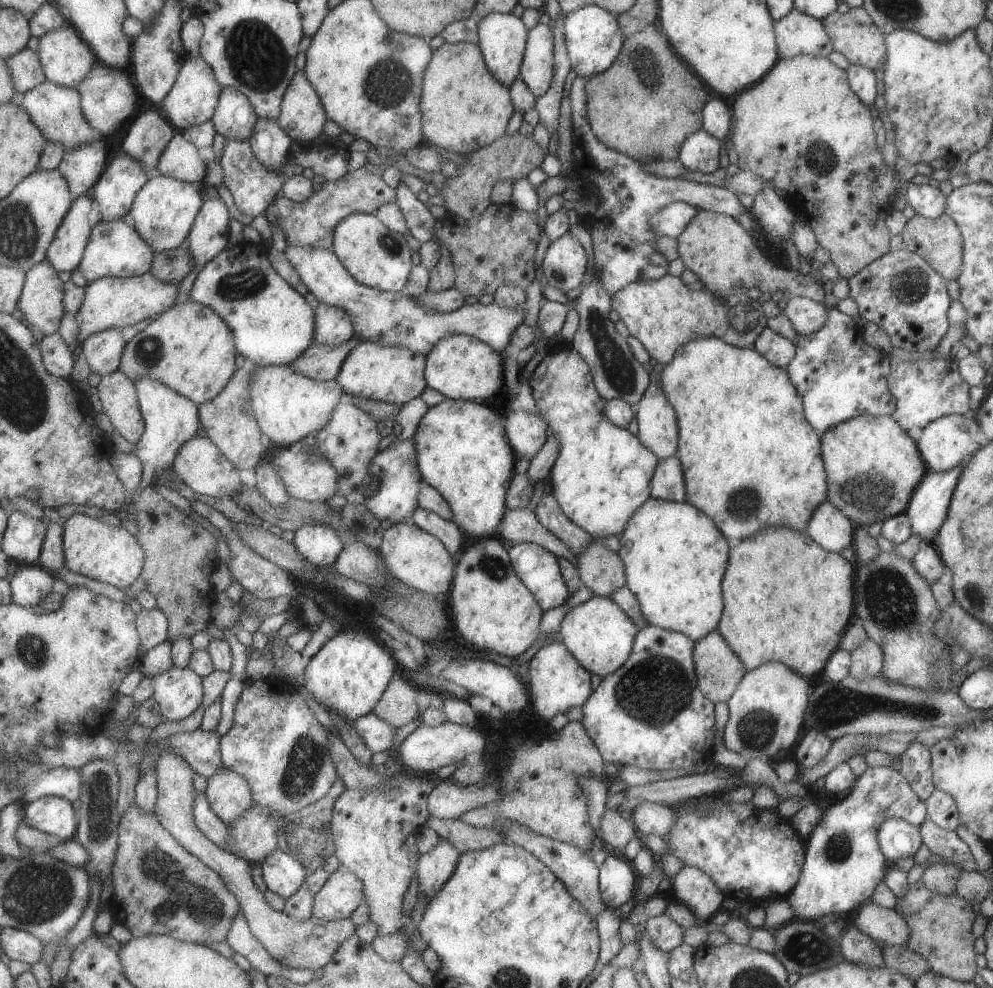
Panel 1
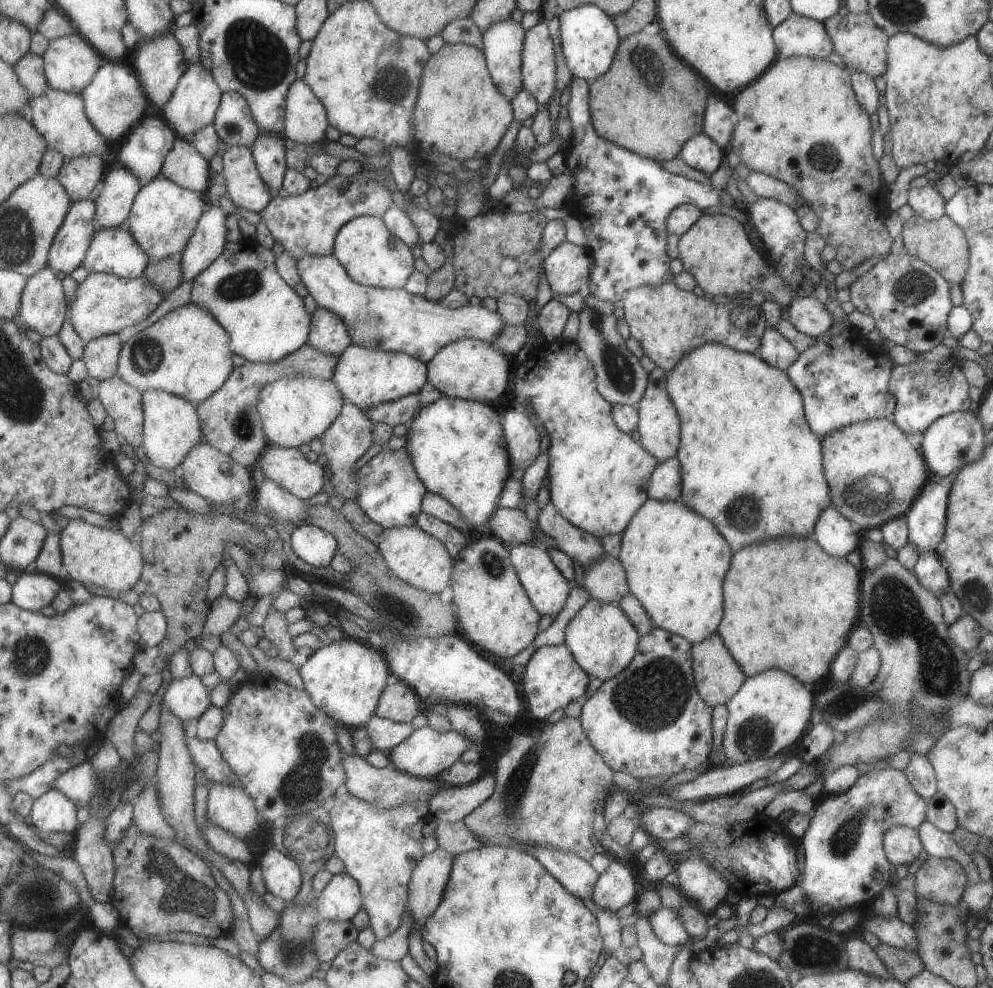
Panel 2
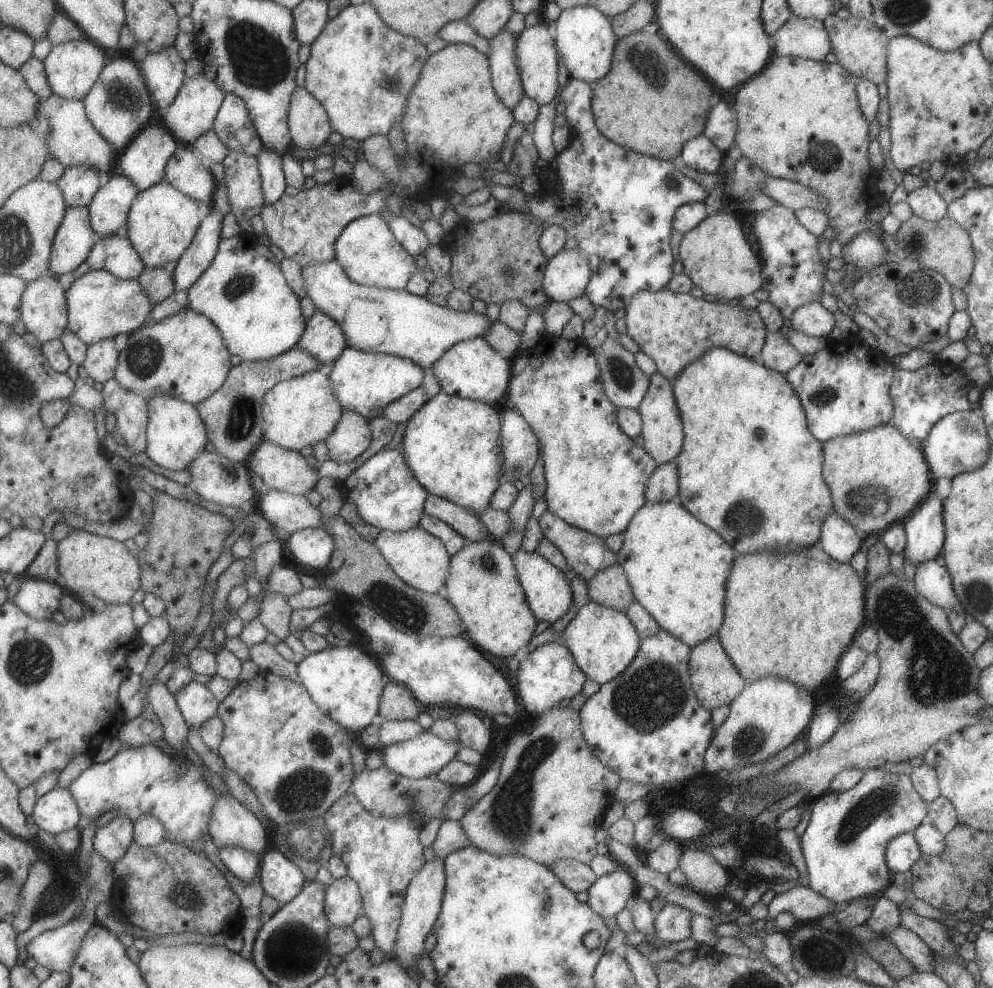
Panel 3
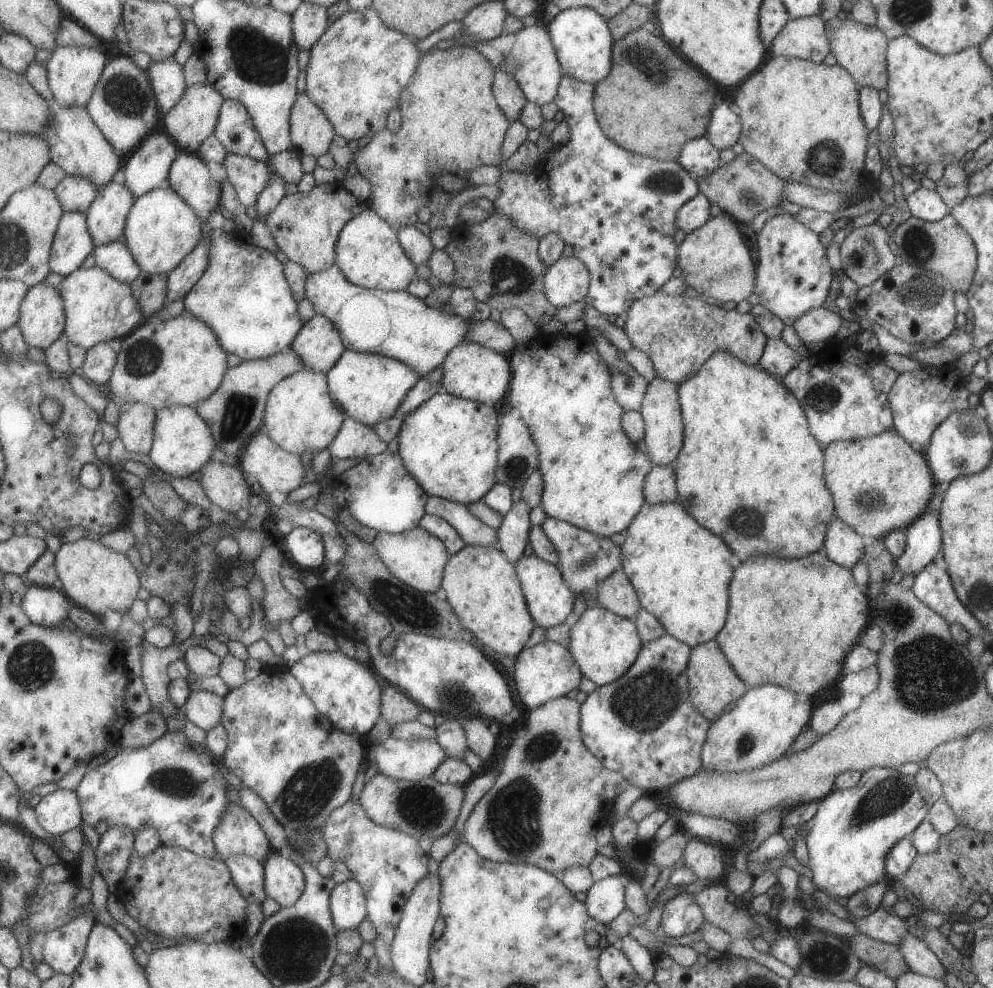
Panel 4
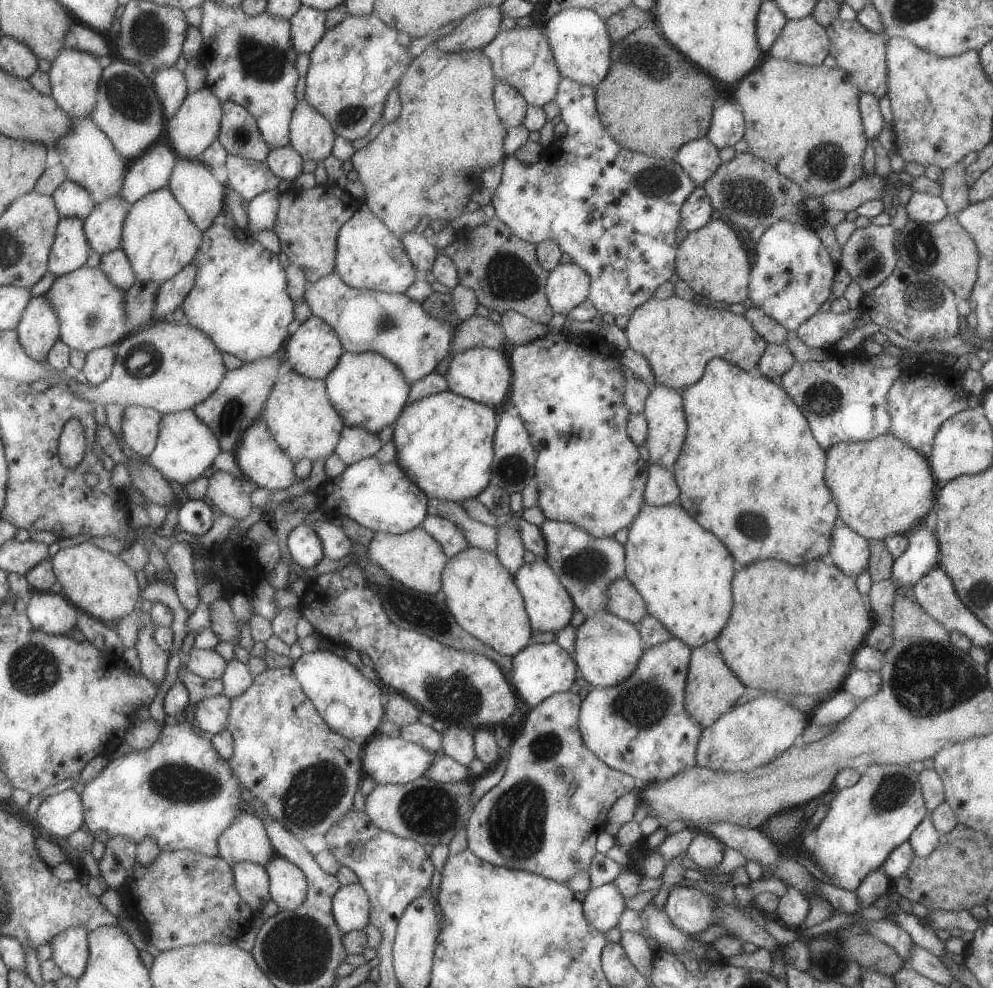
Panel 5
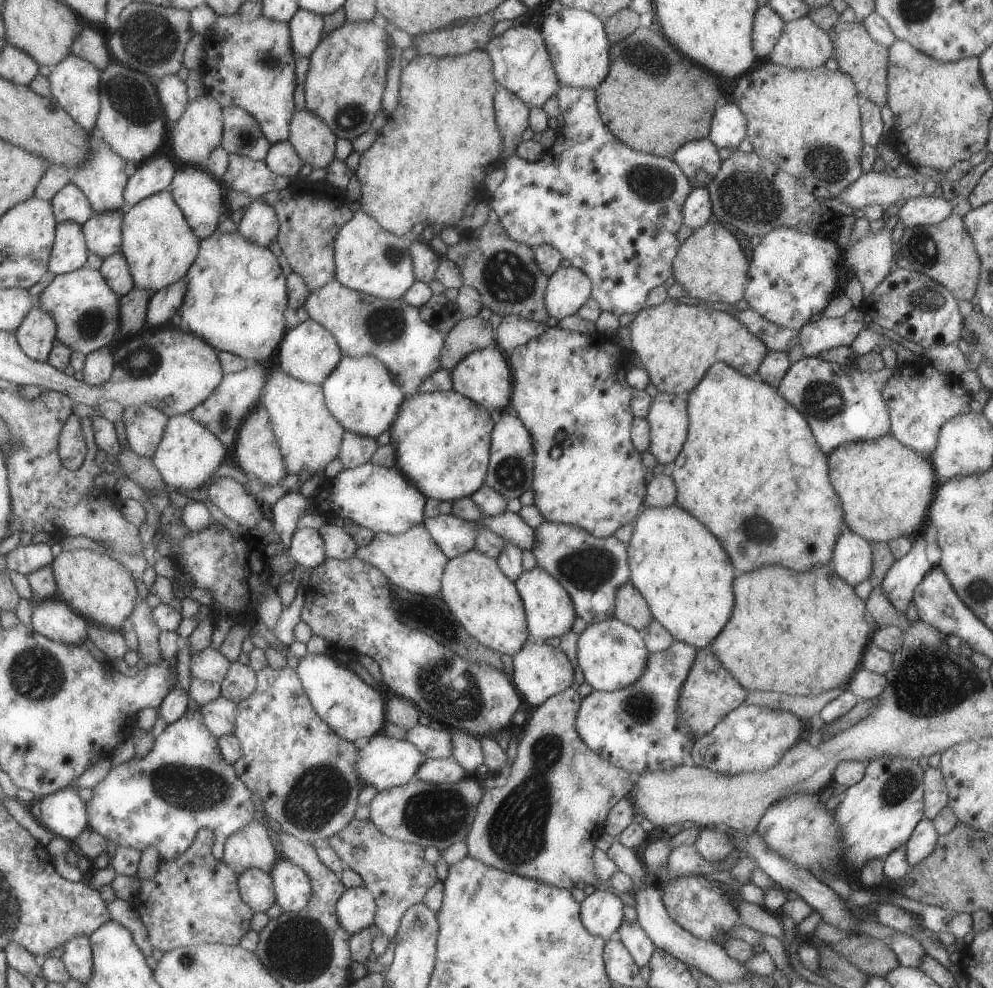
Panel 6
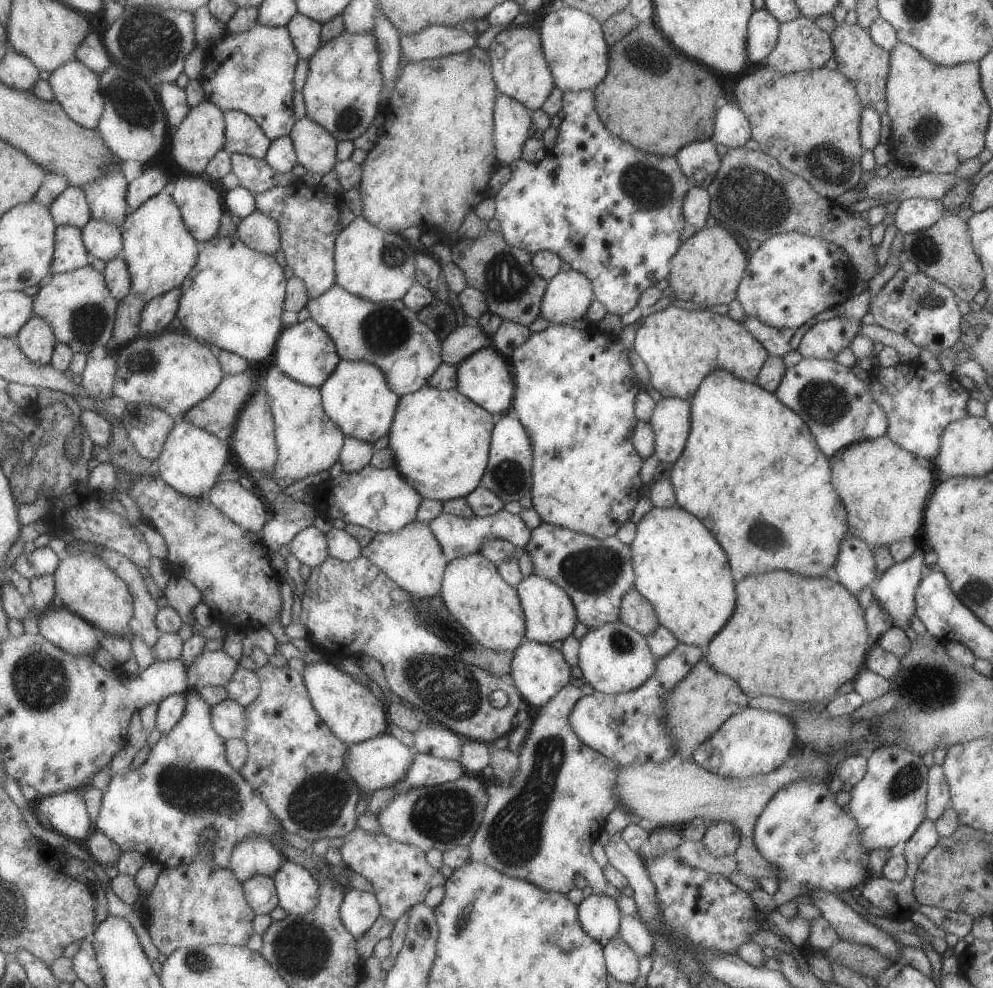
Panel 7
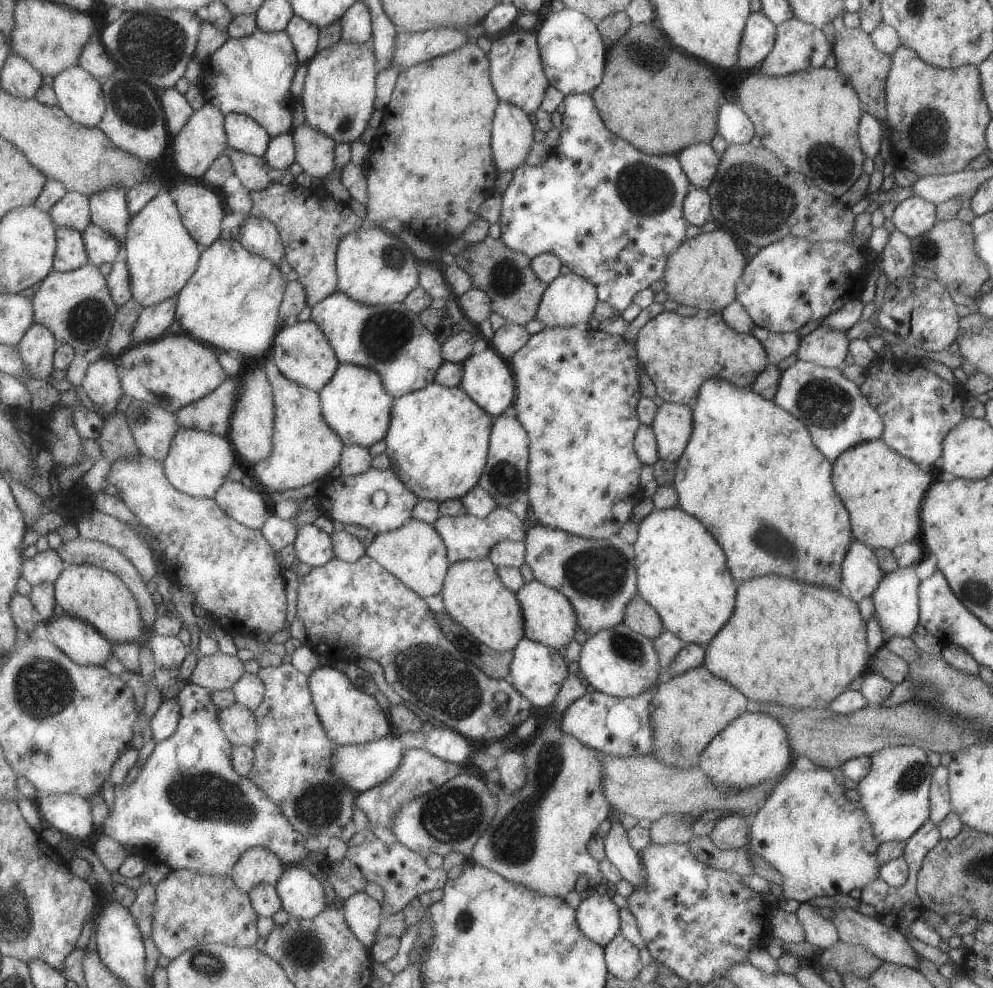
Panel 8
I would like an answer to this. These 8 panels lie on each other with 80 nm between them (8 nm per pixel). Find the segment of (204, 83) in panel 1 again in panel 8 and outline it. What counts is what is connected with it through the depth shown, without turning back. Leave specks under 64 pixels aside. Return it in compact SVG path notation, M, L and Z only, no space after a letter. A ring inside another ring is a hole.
M206 102L201 108L193 111L184 128L174 136L171 146L173 160L178 172L187 178L201 180L212 162L225 154L226 149L229 148L224 131L224 114L221 114L218 107Z

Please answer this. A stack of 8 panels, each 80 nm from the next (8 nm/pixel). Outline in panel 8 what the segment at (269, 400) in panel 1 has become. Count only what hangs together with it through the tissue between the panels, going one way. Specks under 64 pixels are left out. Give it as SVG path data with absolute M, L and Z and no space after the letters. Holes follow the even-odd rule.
M268 351L261 366L269 379L274 408L273 434L270 455L263 461L256 462L251 470L251 478L264 491L279 493L287 488L301 488L316 480L321 482L340 461L343 444L321 416L318 393L287 380Z

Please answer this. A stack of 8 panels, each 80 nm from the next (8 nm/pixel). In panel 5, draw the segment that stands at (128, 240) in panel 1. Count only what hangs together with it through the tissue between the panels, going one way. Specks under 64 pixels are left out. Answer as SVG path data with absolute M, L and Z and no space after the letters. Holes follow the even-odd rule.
M123 248L102 255L99 267L124 293L138 281L131 259Z

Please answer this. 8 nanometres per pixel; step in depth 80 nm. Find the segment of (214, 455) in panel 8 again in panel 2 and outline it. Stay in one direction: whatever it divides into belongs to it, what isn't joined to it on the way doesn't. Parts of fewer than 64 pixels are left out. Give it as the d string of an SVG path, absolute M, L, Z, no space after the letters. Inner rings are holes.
M149 388L142 393L145 425L144 442L142 448L146 451L149 463L142 464L145 470L146 465L176 471L177 467L187 457L189 450L193 449L201 441L203 435L200 426L200 418L196 414L196 406L189 403L180 395L170 394L168 391L161 391Z

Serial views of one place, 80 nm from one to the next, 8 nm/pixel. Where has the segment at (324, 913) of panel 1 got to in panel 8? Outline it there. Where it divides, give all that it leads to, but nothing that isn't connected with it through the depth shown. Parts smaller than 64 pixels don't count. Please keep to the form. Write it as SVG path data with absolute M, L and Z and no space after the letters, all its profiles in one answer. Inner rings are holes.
M355 893L343 900L343 916L354 937L370 947L376 940L380 918L383 916L381 904L367 893Z

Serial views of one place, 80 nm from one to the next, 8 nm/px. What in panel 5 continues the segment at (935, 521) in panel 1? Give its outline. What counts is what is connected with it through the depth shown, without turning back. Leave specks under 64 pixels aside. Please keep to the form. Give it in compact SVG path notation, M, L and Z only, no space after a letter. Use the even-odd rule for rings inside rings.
M923 522L916 525L908 534L907 549L902 556L895 558L891 566L890 580L897 586L897 591L903 593L904 587L913 586L925 572L929 572L932 566L938 565L936 558L940 554L935 536Z

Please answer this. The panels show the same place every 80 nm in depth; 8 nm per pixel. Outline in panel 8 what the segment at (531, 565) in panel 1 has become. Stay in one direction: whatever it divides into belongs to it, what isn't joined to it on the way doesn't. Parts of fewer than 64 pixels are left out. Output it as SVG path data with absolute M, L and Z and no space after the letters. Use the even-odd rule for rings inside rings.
M533 579L531 582L525 582L515 596L521 607L525 637L554 649L567 646L573 640L577 619L573 607L559 591Z

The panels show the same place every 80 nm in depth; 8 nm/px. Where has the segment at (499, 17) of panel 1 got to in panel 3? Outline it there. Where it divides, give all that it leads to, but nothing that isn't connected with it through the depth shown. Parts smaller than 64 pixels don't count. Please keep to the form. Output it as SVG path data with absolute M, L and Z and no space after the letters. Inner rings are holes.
M501 28L493 34L493 38L487 39L487 44L487 60L493 91L501 100L501 104L507 106L507 110L513 110L513 106L524 96L522 83L517 74L516 52L513 52L517 36L506 28Z

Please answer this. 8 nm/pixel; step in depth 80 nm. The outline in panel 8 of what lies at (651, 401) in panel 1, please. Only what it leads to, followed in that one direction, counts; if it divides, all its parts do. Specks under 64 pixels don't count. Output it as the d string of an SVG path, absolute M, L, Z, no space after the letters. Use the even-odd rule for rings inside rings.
M663 401L656 408L655 418L650 425L656 438L658 458L676 462L691 436L692 409Z

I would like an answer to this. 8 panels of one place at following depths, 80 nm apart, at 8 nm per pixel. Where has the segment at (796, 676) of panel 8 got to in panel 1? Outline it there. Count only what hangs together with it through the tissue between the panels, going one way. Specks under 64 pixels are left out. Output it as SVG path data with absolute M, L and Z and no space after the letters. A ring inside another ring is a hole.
M781 526L757 532L728 552L729 560L721 580L723 611L716 629L727 646L746 670L753 670L763 662L781 662L808 680L820 674L846 627L854 620L856 564L845 560L840 553L823 550L806 533Z

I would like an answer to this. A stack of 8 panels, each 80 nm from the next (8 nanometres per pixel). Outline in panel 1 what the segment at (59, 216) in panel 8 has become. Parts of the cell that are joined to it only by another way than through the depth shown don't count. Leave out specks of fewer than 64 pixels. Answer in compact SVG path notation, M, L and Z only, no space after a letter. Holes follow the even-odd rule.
M101 140L67 150L59 166L61 174L69 180L72 195L76 198L87 194L97 185L109 165L109 156Z

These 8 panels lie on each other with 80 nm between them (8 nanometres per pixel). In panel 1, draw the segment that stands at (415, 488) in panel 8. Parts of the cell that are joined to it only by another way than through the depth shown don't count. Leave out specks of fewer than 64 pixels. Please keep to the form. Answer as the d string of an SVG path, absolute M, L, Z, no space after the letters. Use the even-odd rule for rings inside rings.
M445 399L429 407L429 410L421 416L412 438L421 479L437 490L447 502L453 522L461 526L462 532L477 536L477 539L497 536L497 526L507 510L505 494L511 478L516 474L517 462L517 456L509 446L503 420L499 418L499 414L495 414L495 410L491 410L488 403Z

